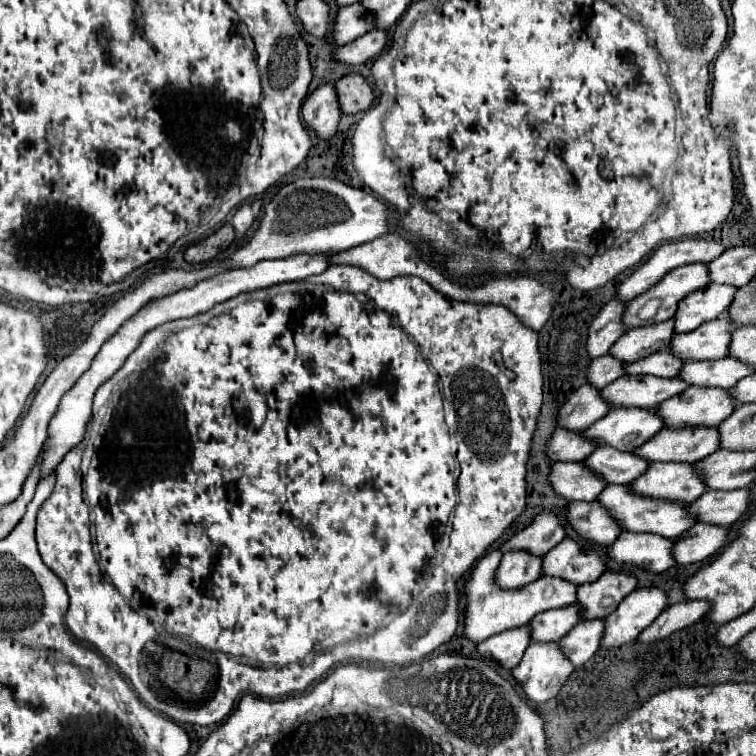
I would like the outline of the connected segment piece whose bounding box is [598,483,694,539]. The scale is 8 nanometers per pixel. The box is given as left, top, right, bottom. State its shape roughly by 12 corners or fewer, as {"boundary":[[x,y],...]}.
{"boundary":[[608,485],[598,501],[626,531],[682,535],[688,503]]}

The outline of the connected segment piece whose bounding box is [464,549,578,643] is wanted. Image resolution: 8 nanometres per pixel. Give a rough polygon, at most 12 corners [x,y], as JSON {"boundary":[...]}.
{"boundary":[[486,553],[466,581],[464,633],[480,643],[576,601],[574,583],[502,591]]}

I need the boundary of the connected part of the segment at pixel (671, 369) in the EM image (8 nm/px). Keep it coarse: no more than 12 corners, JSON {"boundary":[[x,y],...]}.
{"boundary":[[668,349],[626,365],[628,375],[676,377],[684,359]]}

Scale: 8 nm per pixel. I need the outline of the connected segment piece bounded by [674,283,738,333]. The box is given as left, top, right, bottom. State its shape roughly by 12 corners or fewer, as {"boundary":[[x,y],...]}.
{"boundary":[[710,283],[690,293],[674,315],[676,333],[722,317],[738,289]]}

